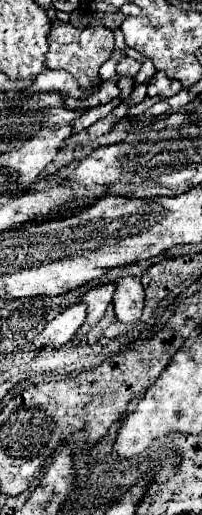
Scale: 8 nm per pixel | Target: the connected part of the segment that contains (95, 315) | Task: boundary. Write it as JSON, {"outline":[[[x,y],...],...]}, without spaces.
{"outline":[[[107,282],[107,284],[95,286],[95,288],[91,288],[83,294],[83,298],[87,298],[87,318],[85,318],[85,322],[89,326],[95,326],[103,318],[107,306],[111,304],[113,292],[115,292],[115,284]]]}

